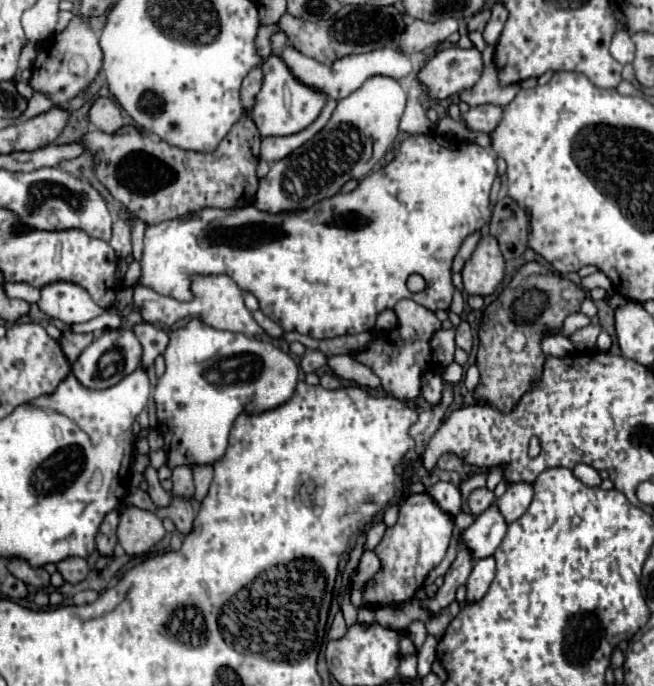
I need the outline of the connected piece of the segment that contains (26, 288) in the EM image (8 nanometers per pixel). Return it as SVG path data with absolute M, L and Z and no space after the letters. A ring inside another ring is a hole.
M4 283L6 295L8 297L16 297L16 299L24 299L28 303L36 303L38 301L38 289L28 285L28 283Z

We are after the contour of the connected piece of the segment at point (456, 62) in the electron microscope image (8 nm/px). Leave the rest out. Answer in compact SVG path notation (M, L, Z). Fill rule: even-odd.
M448 47L430 57L416 77L430 89L430 99L448 99L472 87L480 79L482 69L482 53L476 47Z

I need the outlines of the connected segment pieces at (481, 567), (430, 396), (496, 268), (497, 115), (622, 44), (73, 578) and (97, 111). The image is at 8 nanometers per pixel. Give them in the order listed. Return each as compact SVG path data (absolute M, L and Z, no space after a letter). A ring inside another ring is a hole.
M484 557L484 559L478 559L474 563L474 569L472 569L472 573L466 581L466 587L468 587L466 599L468 599L468 603L480 601L486 595L490 583L494 579L494 573L496 573L494 557Z
M432 369L424 371L424 375L422 375L422 395L432 405L436 405L440 401L440 397L442 397L442 379Z
M484 235L462 269L464 291L468 295L490 295L504 279L504 257L494 237Z
M480 105L480 107L472 107L470 111L466 111L462 115L462 121L476 131L484 131L490 133L498 121L502 119L502 107L496 105Z
M624 29L618 31L618 33L614 35L614 39L612 39L610 55L612 55L618 63L626 65L626 63L632 63L632 61L634 61L634 51L636 51L636 47L634 47L628 31L624 31Z
M68 557L68 559L62 559L60 563L56 563L58 571L62 573L64 581L68 583L80 583L86 579L90 567L88 567L88 561L82 559L82 557Z
M98 97L90 109L90 123L104 133L114 133L124 127L124 117L112 99Z

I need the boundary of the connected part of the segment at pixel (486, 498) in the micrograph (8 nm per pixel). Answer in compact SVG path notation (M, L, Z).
M486 487L474 489L474 491L468 495L468 499L466 499L472 517L478 517L480 513L484 513L484 509L488 509L488 505L490 505L492 501L494 501L494 493L492 493L490 489L486 489Z

